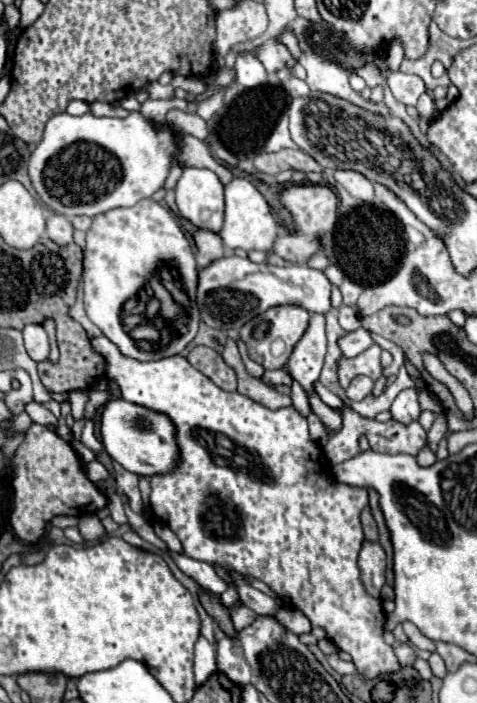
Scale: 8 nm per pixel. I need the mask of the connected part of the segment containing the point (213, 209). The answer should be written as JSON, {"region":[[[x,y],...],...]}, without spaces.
{"region":[[[186,167],[176,185],[180,215],[196,229],[220,233],[224,221],[224,185],[210,169]]]}

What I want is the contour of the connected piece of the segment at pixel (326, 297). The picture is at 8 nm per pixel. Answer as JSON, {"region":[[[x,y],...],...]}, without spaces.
{"region":[[[236,255],[214,261],[198,275],[198,307],[202,321],[214,329],[238,331],[252,317],[278,305],[298,305],[308,313],[328,313],[332,285],[326,275],[306,265],[276,267],[268,263],[252,263]]]}

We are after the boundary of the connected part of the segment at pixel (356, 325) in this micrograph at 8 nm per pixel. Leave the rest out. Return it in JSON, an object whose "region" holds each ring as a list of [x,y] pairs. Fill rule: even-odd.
{"region":[[[342,305],[340,307],[340,325],[342,325],[344,331],[356,331],[356,329],[360,329],[362,327],[360,313],[354,307]]]}

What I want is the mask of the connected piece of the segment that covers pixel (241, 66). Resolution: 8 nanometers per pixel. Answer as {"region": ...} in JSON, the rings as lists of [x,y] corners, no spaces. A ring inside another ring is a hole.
{"region":[[[242,51],[240,57],[236,57],[234,67],[236,67],[236,81],[246,89],[254,89],[268,83],[268,73],[264,65],[250,51]]]}

